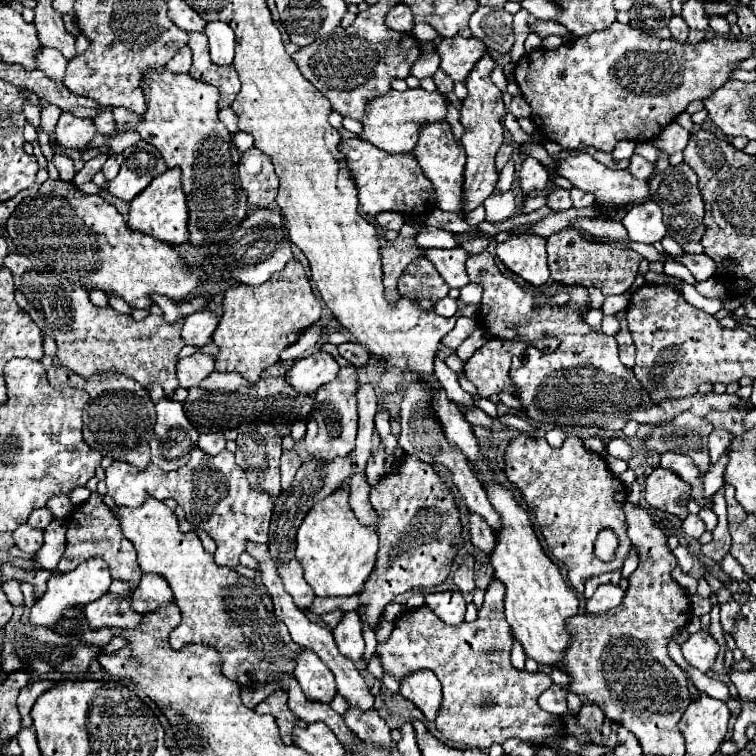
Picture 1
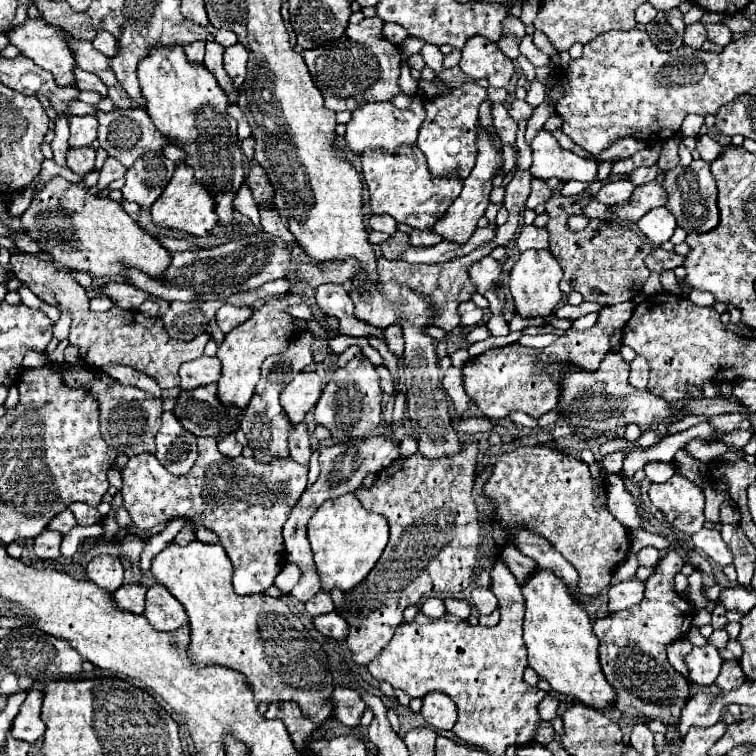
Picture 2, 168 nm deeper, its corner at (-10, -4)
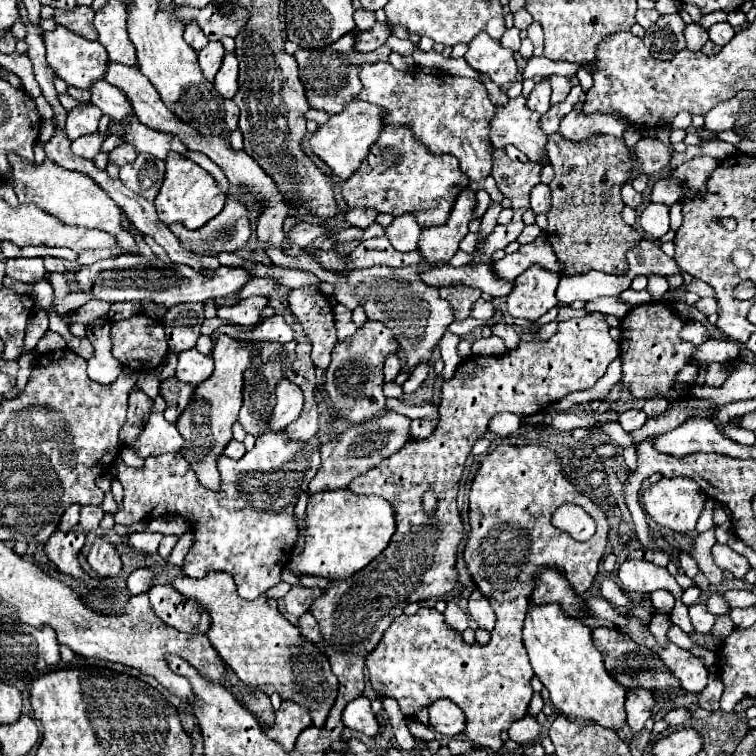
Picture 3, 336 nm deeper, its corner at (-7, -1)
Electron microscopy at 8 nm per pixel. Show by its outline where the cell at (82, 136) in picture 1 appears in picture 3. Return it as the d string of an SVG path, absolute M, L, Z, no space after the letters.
M79 106L73 108L67 116L67 138L77 140L79 136L87 136L87 132L97 132L97 124L101 120L103 112L97 106Z

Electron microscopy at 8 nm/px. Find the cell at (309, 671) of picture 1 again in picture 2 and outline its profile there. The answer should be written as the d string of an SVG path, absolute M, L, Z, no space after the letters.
M334 687L332 703L334 703L334 717L340 723L344 723L346 727L358 727L362 713L366 711L366 705L362 701L362 695L358 695L358 691L346 687Z

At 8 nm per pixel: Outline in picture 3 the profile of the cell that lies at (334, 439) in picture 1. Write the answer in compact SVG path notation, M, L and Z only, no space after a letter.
M367 322L351 340L339 342L333 350L333 362L327 368L325 374L325 390L329 394L331 402L337 402L337 414L351 422L361 424L369 418L375 418L385 408L385 396L383 396L383 362L387 354L397 352L397 340L393 332L379 324L379 322Z

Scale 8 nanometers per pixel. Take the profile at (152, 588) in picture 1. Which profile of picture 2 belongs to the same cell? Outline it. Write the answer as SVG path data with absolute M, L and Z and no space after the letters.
M154 585L148 589L144 615L158 631L176 631L188 625L188 615L182 603L162 585Z

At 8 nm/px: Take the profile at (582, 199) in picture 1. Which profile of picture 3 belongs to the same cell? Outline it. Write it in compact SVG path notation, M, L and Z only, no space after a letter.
M629 182L629 184L623 184L623 188L621 188L621 196L623 196L623 202L625 202L627 206L631 206L631 208L637 208L637 206L643 202L643 200L641 200L641 194L633 190L631 182Z

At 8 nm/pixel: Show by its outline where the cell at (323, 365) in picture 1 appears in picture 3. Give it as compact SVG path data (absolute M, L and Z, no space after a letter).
M281 380L277 384L277 406L271 416L271 430L285 430L303 410L303 392L297 384Z

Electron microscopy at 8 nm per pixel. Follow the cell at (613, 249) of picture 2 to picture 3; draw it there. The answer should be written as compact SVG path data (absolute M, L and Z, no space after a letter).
M555 132L549 136L547 152L555 170L555 178L549 184L551 210L547 212L547 240L559 264L563 264L561 274L575 276L589 270L615 276L625 274L625 254L643 238L643 234L621 220L623 200L619 188L631 178L631 150L623 144L623 138L615 136L593 136L583 142L571 142Z

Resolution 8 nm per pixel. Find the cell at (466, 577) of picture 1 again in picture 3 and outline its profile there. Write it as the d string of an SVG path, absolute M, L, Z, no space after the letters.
M475 590L471 596L469 596L469 616L483 628L487 630L493 630L495 626L495 612L491 608L491 602L483 596L483 592Z

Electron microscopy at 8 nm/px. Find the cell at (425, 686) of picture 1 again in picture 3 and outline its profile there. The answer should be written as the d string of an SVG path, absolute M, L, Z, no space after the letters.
M437 700L429 704L429 724L443 736L457 736L465 728L465 714L455 702Z

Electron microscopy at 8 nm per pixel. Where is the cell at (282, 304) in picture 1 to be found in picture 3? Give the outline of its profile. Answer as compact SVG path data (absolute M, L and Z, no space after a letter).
M219 334L213 354L211 354L215 360L215 372L209 380L197 386L193 402L177 420L177 430L185 438L185 446L181 452L187 458L187 462L191 462L191 468L197 472L197 478L205 488L219 490L221 478L217 470L217 456L223 452L223 448L233 438L231 426L237 422L237 414L241 408L243 374L251 366L253 354L255 354L253 342L245 342L245 340Z

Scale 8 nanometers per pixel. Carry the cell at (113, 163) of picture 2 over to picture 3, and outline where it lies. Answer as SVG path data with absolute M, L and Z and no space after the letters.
M121 144L113 152L109 152L109 164L115 164L115 166L125 166L127 162L131 162L135 158L137 158L137 154L135 154L133 146L129 146L129 144Z

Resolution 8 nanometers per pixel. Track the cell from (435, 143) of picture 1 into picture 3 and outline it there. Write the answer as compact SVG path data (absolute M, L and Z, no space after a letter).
M389 62L365 64L359 78L363 82L363 92L357 98L383 106L387 110L385 124L409 128L425 148L431 148L433 154L453 154L459 158L461 172L471 182L479 182L491 174L493 146L489 142L489 126L491 116L495 116L495 104L489 100L481 82L421 66L399 72Z

